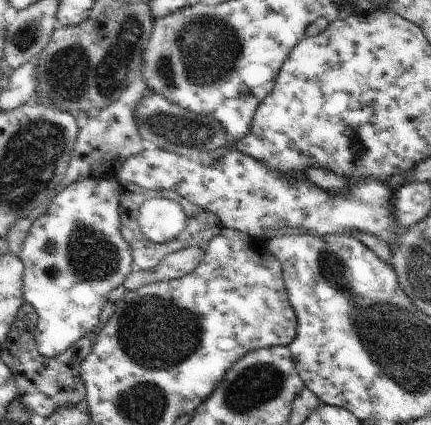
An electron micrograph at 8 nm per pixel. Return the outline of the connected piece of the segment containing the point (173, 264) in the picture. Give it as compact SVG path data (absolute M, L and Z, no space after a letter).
M187 247L170 252L154 269L131 272L123 283L124 287L134 291L151 283L182 279L200 265L204 251L200 247Z

